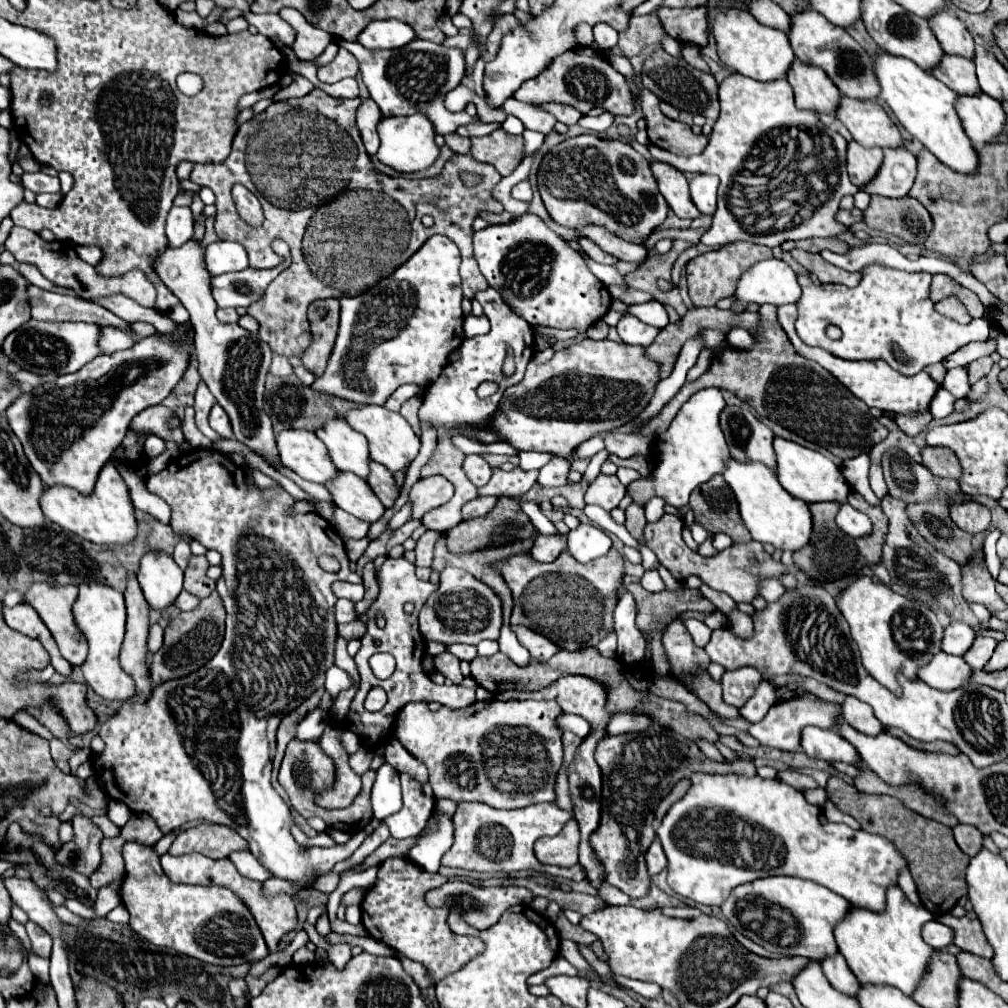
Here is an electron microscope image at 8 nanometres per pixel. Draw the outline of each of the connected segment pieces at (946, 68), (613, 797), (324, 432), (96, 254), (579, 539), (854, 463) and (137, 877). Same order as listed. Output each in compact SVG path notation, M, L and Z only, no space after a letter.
M944 55L942 65L932 71L936 79L946 83L952 91L958 95L968 95L976 97L980 91L976 71L974 71L974 61L964 59L964 57L954 57L954 55Z
M652 727L646 731L634 731L634 733L624 733L624 735L616 735L616 737L608 735L598 743L596 761L604 773L604 819L602 819L602 825L598 827L598 831L594 833L594 851L598 853L598 859L604 861L606 881L610 885L618 887L620 891L624 891L626 895L630 895L632 899L646 897L652 887L652 879L648 877L644 855L656 837L656 831L652 825L652 811L656 809L660 799L666 793L670 793L670 789L680 779L686 779L692 773L720 773L720 775L736 773L736 775L746 775L746 777L754 775L752 761L740 759L730 765L714 763L714 761L706 759L696 743L686 741L682 735L674 733L672 729L664 729L664 727L662 729Z
M334 419L316 431L318 439L330 449L330 457L340 471L368 479L370 475L370 449L362 433L350 429L344 419Z
M88 245L88 247L76 247L76 253L80 259L84 259L86 263L90 265L96 265L102 257L102 251L98 251L94 245Z
M582 523L568 533L568 551L580 563L588 563L606 555L610 547L612 547L612 541L608 533L590 523Z
M870 451L864 455L858 455L854 459L844 461L842 471L844 471L846 481L850 481L850 485L856 493L860 493L870 505L880 505L880 499L874 495L874 491L866 483L866 465L868 463L870 463Z
M126 843L122 853L126 861L126 879L120 897L130 913L130 927L140 937L220 967L242 965L242 961L258 961L258 957L268 955L268 947L254 917L230 889L172 883L164 875L160 857L152 847Z

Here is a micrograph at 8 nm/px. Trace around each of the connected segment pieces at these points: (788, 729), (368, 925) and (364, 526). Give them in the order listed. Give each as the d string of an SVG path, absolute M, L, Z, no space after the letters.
M802 693L800 697L792 697L792 699L780 701L774 707L770 707L766 717L758 725L750 725L748 733L752 737L756 737L762 745L776 747L776 749L782 749L782 751L798 751L804 727L814 725L814 727L822 727L822 729L832 729L834 731L838 721L842 721L842 719L844 719L842 717L842 705L824 701L824 699L816 697L814 693Z
M392 857L380 865L376 883L366 891L362 901L362 925L370 937L386 943L394 951L406 955L412 961L418 961L430 973L434 985L446 975L456 973L480 953L486 945L480 937L456 935L446 925L446 909L432 909L424 901L424 893L440 887L448 879L438 873L428 873L416 867L410 859Z
M335 506L334 522L342 536L350 539L361 539L367 535L370 525L362 520L355 520L350 514Z

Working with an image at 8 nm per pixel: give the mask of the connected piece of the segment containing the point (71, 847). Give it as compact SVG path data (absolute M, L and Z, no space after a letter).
M74 815L72 827L74 827L76 839L60 847L58 861L70 861L70 865L74 865L80 873L90 875L100 865L98 847L104 835L98 829L98 825L94 825L92 819L84 815Z

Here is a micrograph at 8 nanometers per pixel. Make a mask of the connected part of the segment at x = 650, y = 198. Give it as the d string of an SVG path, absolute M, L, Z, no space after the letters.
M592 133L566 139L544 155L538 171L538 191L542 195L542 201L550 217L556 223L572 229L584 229L586 225L600 225L606 227L612 235L630 243L644 243L650 237L650 233L658 225L662 225L668 213L668 203L658 191L648 161L638 151L634 151L632 145L614 139L600 139L598 135Z

